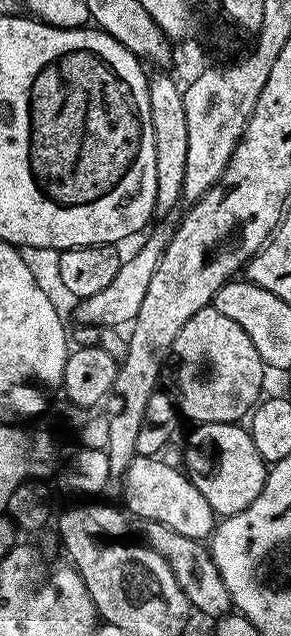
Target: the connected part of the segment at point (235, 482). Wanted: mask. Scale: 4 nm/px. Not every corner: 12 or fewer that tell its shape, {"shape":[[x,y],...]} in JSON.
{"shape":[[242,423],[195,424],[183,464],[216,517],[245,510],[269,465]]}

